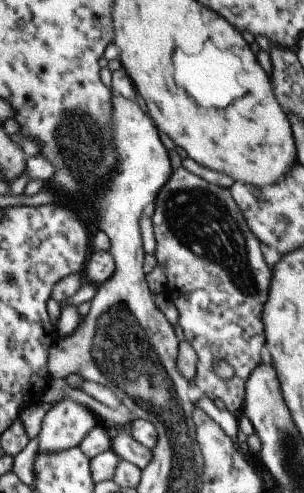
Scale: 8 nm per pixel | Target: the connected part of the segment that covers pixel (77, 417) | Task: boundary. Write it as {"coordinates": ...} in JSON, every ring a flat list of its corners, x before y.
{"coordinates":[[63,398,50,405,38,434,38,452,41,454,63,452,79,446,85,435,97,426,94,412,71,398]]}

